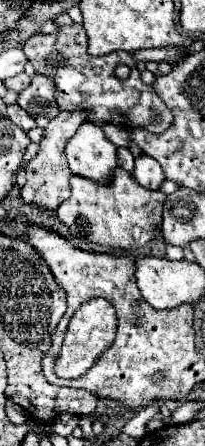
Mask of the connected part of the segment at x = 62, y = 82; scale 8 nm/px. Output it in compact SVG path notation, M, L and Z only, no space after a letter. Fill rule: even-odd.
M80 24L58 26L52 34L34 34L30 36L22 50L26 52L28 60L32 62L38 74L44 74L54 80L56 84L56 102L60 110L90 110L90 122L104 124L114 122L118 126L144 126L154 134L164 132L172 122L172 112L168 106L156 96L152 86L146 86L140 80L140 72L136 70L136 62L128 52L110 52L106 56L90 56L86 44L86 32ZM118 64L126 64L130 68L130 76L120 80L114 76Z

